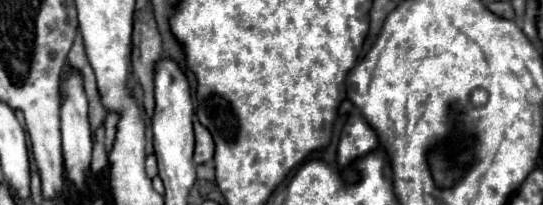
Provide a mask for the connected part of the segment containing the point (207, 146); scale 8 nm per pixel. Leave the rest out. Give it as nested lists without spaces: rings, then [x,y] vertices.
[[[197,120],[193,124],[195,128],[195,154],[193,154],[193,162],[195,164],[205,164],[213,160],[213,152],[215,152],[215,144],[213,138],[209,134],[209,130],[205,126],[201,126]]]

